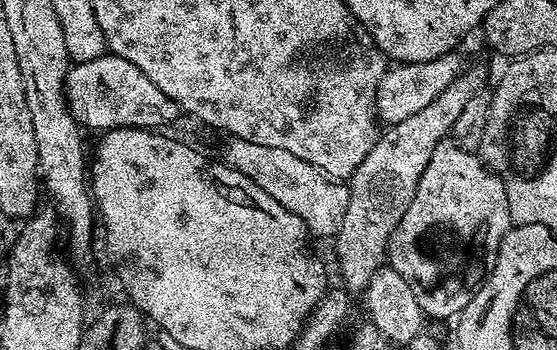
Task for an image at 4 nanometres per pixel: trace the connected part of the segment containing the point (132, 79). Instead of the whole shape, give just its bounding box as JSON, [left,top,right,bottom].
[65,52,181,132]

